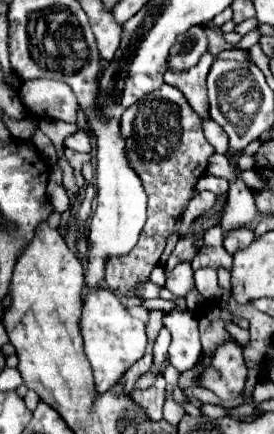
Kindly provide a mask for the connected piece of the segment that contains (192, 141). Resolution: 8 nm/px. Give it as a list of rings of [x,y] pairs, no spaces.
[[[164,84],[154,92],[156,96],[146,96],[130,106],[120,120],[120,134],[126,142],[126,158],[148,194],[148,220],[138,244],[128,256],[106,260],[106,284],[124,296],[136,296],[136,284],[148,280],[166,246],[166,238],[174,232],[176,216],[188,204],[192,188],[206,174],[208,158],[214,154],[212,144],[204,136],[202,118],[190,110],[190,104],[180,90]]]

